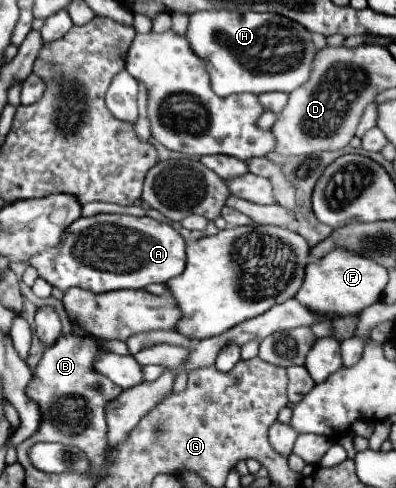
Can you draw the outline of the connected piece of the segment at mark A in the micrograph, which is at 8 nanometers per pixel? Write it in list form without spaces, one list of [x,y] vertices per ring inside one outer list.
[[[98,214],[72,222],[64,230],[56,252],[54,248],[48,248],[36,254],[28,264],[36,266],[38,274],[62,292],[72,286],[80,286],[92,292],[146,288],[154,282],[168,282],[170,278],[184,272],[186,242],[170,224],[158,222],[154,218]]]

